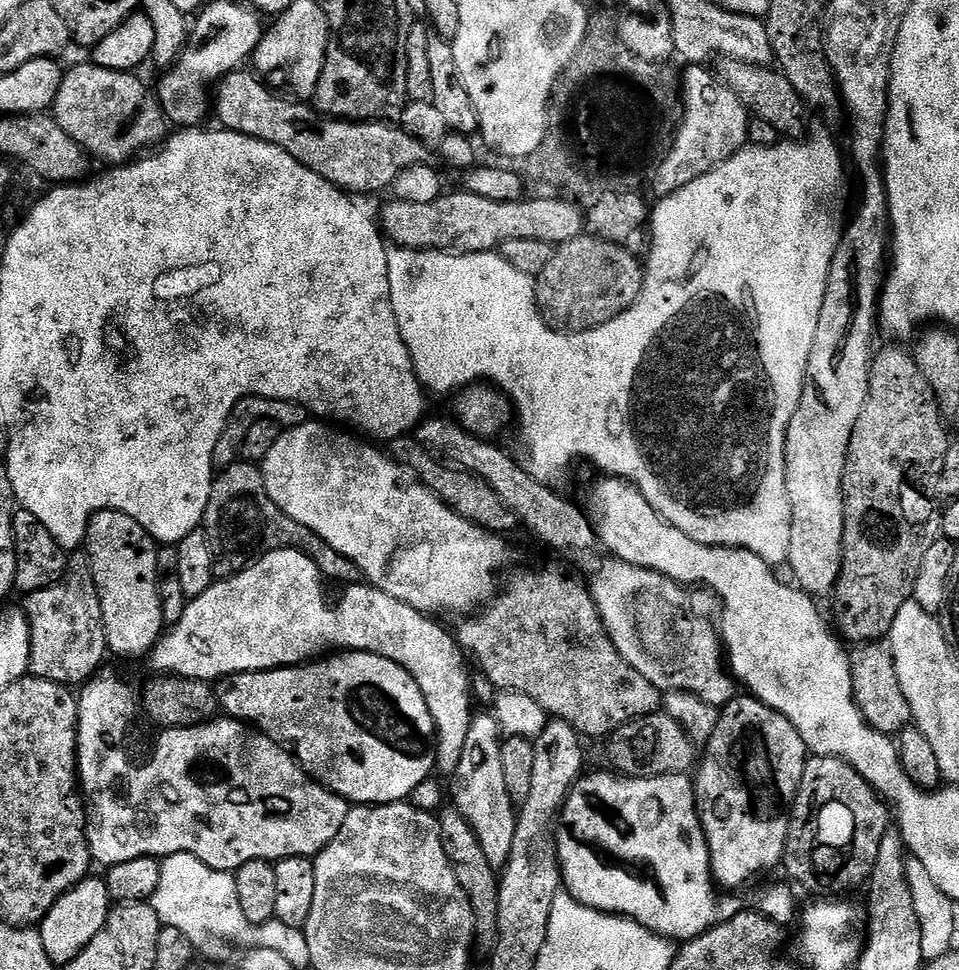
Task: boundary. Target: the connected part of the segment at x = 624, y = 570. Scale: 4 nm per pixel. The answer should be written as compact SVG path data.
M608 558L593 574L590 591L618 654L661 693L689 692L717 706L737 695L737 685L722 663L722 641L714 623L718 600L707 588L685 586L654 570Z

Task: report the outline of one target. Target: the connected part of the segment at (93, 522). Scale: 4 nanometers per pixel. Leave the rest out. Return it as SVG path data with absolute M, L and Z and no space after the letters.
M96 512L88 522L83 547L102 606L109 653L147 657L166 628L159 596L157 541L126 514Z

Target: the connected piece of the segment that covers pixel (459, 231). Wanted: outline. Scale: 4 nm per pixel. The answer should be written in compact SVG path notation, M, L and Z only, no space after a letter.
M463 190L452 192L449 196L448 193L441 194L434 202L402 202L399 198L392 198L378 215L378 227L395 247L457 254L490 252L499 249L502 242L510 242L510 238L526 238L529 242L559 246L585 235L586 216L582 208L580 212L578 205L571 204L568 198L544 197L541 194L535 198L494 202Z

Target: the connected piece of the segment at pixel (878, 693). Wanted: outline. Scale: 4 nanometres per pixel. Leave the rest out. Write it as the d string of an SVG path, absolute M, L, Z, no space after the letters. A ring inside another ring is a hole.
M873 642L853 647L850 652L852 662L852 695L860 707L864 720L872 728L885 734L898 734L913 723L910 702L898 686L898 670L894 666L892 649L884 642Z

